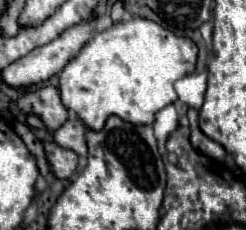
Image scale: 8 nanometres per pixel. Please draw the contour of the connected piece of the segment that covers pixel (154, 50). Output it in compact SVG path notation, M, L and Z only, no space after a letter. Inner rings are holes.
M130 17L126 21L114 23L110 29L94 33L92 39L80 49L80 53L68 61L68 65L60 73L60 97L64 107L76 111L76 115L94 131L100 131L110 115L118 115L120 119L126 119L134 125L152 125L154 115L162 107L178 99L174 81L194 73L196 55L198 47L192 39L174 35L172 31L160 27L150 19Z

